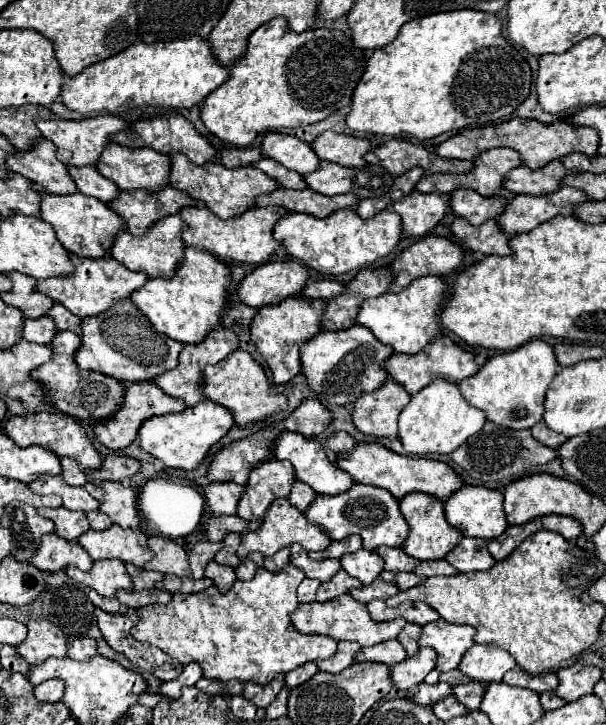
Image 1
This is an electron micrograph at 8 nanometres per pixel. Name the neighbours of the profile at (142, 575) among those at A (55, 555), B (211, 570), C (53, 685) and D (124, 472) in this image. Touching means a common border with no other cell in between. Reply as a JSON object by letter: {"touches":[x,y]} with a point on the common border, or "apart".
{"A":"apart","B":"apart","C":"apart","D":"apart"}

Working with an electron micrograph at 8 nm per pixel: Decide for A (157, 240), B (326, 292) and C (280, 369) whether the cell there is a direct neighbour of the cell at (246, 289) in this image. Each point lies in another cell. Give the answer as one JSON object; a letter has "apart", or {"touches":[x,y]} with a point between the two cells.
{"A":"apart","B":{"touches":[303,287]},"C":{"touches":[279,301]}}

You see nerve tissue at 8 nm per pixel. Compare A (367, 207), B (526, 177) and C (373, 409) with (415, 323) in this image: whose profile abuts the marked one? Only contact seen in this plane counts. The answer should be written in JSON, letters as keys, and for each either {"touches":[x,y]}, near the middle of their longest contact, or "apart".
{"A":"apart","B":"apart","C":"apart"}

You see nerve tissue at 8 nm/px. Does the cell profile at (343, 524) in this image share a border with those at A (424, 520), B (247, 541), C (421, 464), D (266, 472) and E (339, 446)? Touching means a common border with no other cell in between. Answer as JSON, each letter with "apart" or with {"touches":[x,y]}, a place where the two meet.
{"A":{"touches":[405,522]},"B":{"touches":[316,526]},"C":{"touches":[378,486]},"D":"apart","E":"apart"}

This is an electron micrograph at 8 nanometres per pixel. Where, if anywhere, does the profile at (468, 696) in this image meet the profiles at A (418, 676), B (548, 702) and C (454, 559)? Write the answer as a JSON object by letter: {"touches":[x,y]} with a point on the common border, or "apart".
{"A":"apart","B":"apart","C":"apart"}

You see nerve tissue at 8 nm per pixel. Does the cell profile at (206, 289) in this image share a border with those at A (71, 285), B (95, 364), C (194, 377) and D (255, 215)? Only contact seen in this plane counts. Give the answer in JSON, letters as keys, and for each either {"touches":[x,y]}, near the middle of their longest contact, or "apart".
{"A":{"touches":[138,288]},"B":{"touches":[152,324]},"C":{"touches":[204,338]},"D":{"touches":[206,251]}}

